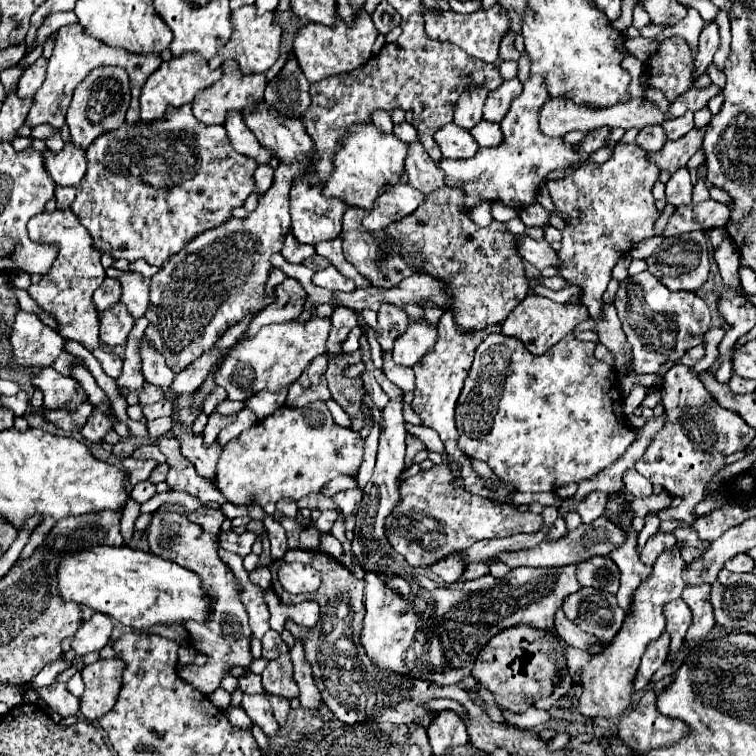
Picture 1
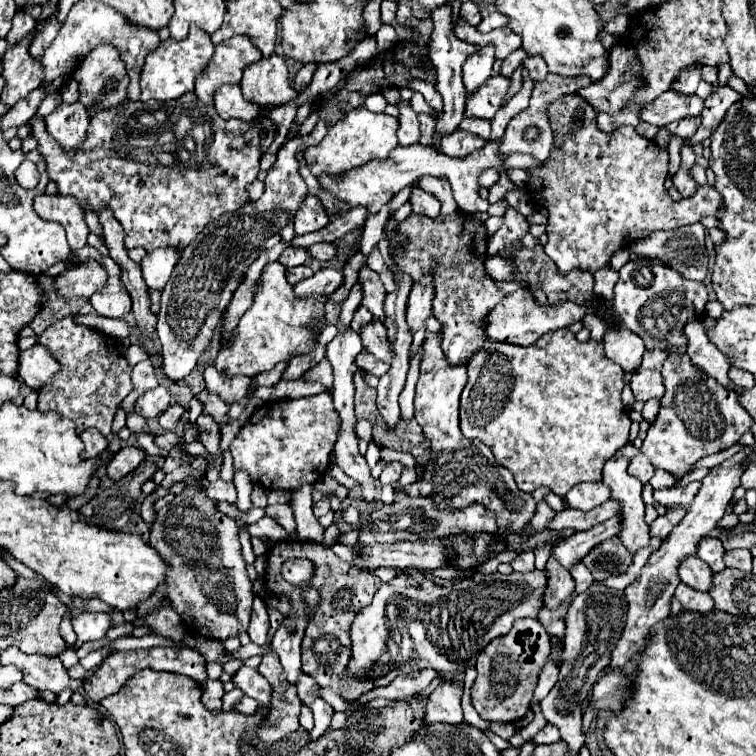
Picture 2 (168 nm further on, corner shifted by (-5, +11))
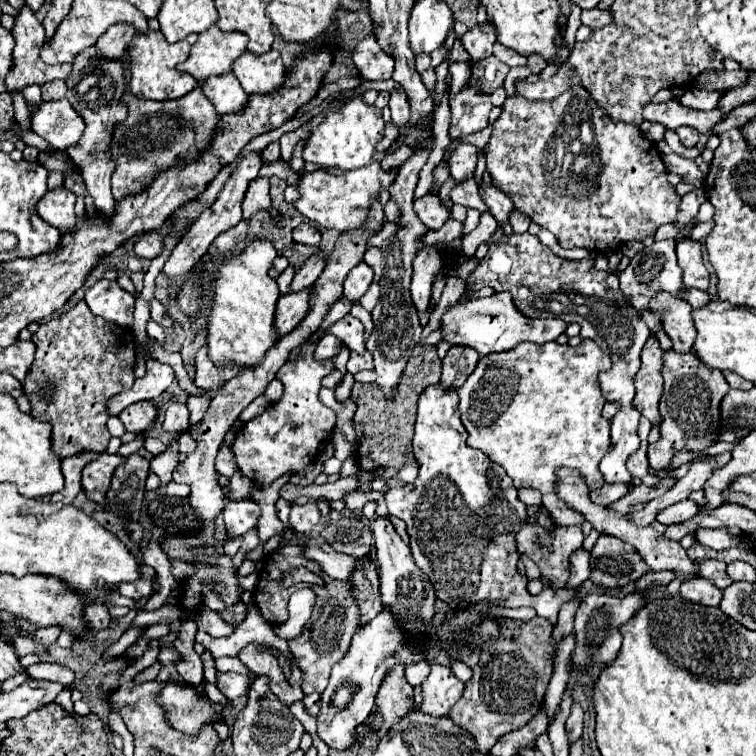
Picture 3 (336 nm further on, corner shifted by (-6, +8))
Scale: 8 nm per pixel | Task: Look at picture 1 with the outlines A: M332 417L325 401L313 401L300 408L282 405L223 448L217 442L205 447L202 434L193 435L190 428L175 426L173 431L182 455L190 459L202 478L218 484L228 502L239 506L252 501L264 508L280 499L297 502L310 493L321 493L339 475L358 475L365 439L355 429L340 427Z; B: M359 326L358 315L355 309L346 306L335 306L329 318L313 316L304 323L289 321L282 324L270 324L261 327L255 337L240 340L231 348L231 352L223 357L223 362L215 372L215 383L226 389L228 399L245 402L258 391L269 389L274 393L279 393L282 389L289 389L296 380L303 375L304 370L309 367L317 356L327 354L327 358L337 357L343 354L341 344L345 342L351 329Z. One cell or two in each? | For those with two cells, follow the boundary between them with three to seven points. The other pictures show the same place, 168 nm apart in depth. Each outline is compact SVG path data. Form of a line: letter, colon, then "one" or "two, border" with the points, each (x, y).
A: two, border (223, 448), (217, 460), (215, 480)
B: two, border (329, 318), (330, 330), (326, 336), (325, 353)

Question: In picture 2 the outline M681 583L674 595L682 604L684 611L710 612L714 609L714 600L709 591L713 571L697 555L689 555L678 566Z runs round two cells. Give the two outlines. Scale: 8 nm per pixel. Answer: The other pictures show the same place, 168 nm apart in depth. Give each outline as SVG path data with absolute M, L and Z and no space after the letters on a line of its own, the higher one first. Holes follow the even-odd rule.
M689 555L681 560L678 566L681 583L686 584L698 592L709 593L713 579L713 571L708 564L703 563L697 555Z
M679 583L674 592L684 611L710 612L714 609L714 600L707 592L698 592L694 588Z

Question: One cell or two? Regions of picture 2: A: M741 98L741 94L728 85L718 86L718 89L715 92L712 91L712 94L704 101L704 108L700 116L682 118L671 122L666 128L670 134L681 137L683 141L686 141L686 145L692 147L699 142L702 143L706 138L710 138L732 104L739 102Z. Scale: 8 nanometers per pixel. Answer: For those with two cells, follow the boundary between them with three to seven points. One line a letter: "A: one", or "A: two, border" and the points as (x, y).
A: two, border (700, 116), (698, 127), (692, 136), (685, 140)

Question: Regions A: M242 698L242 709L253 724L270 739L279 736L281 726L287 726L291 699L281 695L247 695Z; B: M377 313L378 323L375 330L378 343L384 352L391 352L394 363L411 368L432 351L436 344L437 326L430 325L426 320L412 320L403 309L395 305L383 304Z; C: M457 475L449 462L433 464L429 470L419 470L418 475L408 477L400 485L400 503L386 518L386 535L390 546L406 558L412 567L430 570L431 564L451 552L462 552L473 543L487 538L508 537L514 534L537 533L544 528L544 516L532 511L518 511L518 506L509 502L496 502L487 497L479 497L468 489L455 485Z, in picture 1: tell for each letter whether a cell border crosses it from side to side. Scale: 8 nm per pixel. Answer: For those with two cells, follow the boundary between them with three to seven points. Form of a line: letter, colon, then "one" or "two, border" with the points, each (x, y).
A: two, border (268, 695), (268, 702), (273, 716), (281, 725)
B: two, border (411, 319), (406, 329), (394, 340), (391, 351)
C: one

